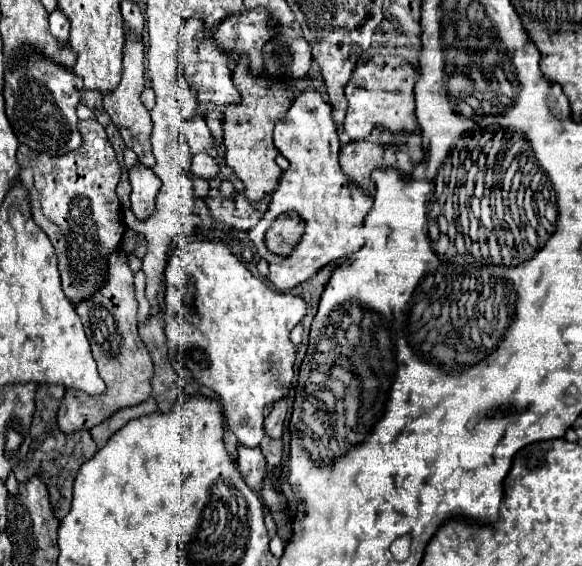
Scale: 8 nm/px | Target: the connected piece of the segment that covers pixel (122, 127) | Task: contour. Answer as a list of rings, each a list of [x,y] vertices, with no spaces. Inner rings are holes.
[[[125,29],[125,47],[123,47],[123,75],[121,75],[121,83],[117,85],[117,89],[103,93],[103,109],[109,113],[111,121],[117,125],[125,145],[129,149],[133,149],[139,157],[139,161],[147,167],[155,165],[155,157],[151,153],[151,145],[149,145],[149,135],[153,129],[151,123],[151,115],[149,111],[143,107],[139,95],[145,89],[145,77],[143,77],[143,41],[141,37],[137,37],[133,31]]]

